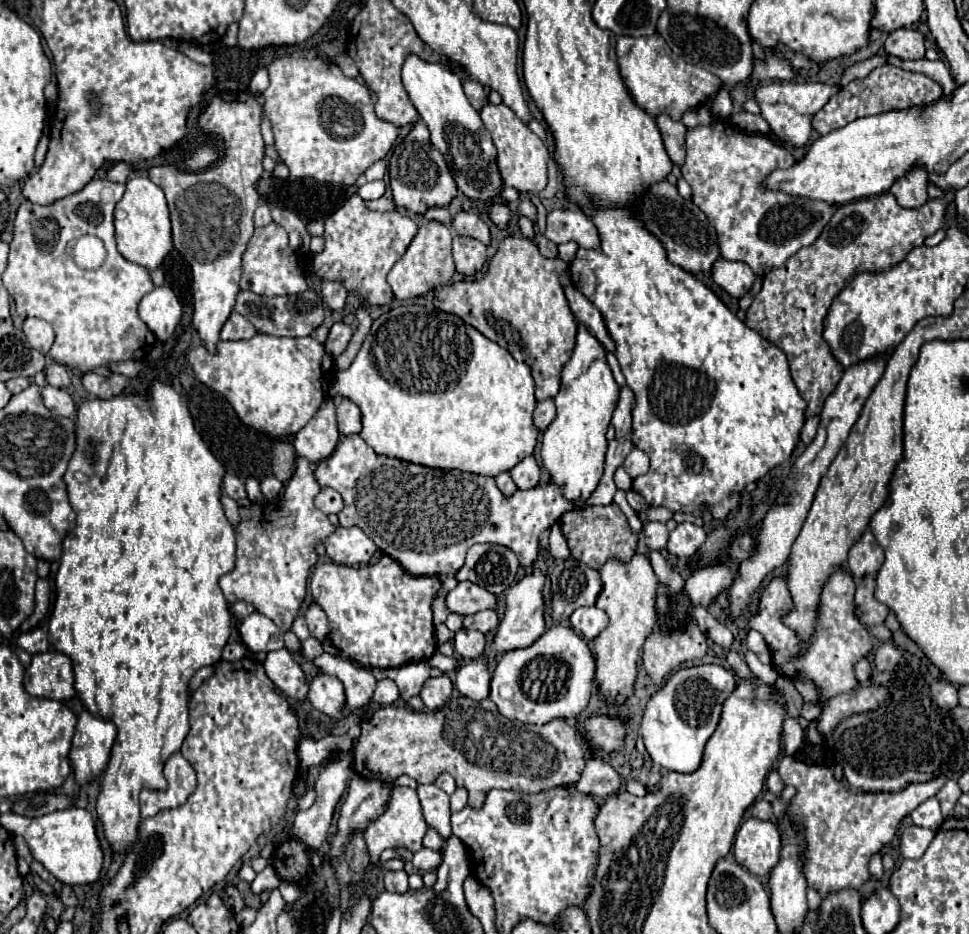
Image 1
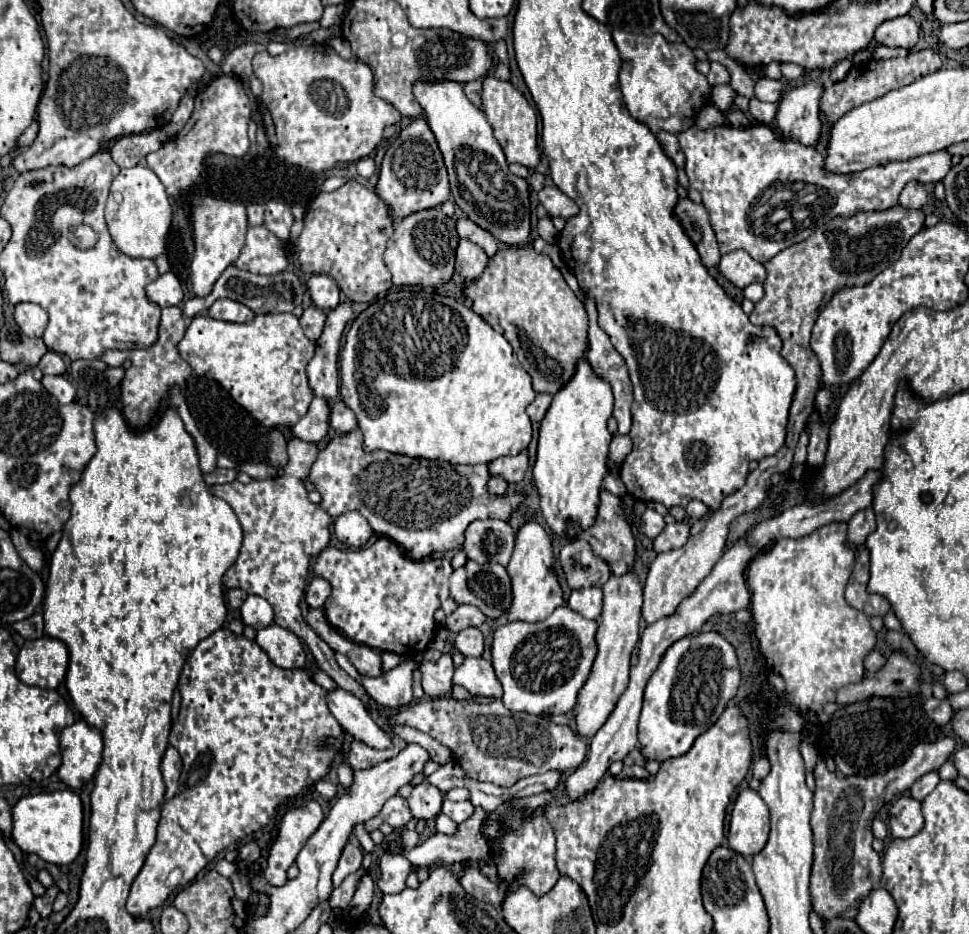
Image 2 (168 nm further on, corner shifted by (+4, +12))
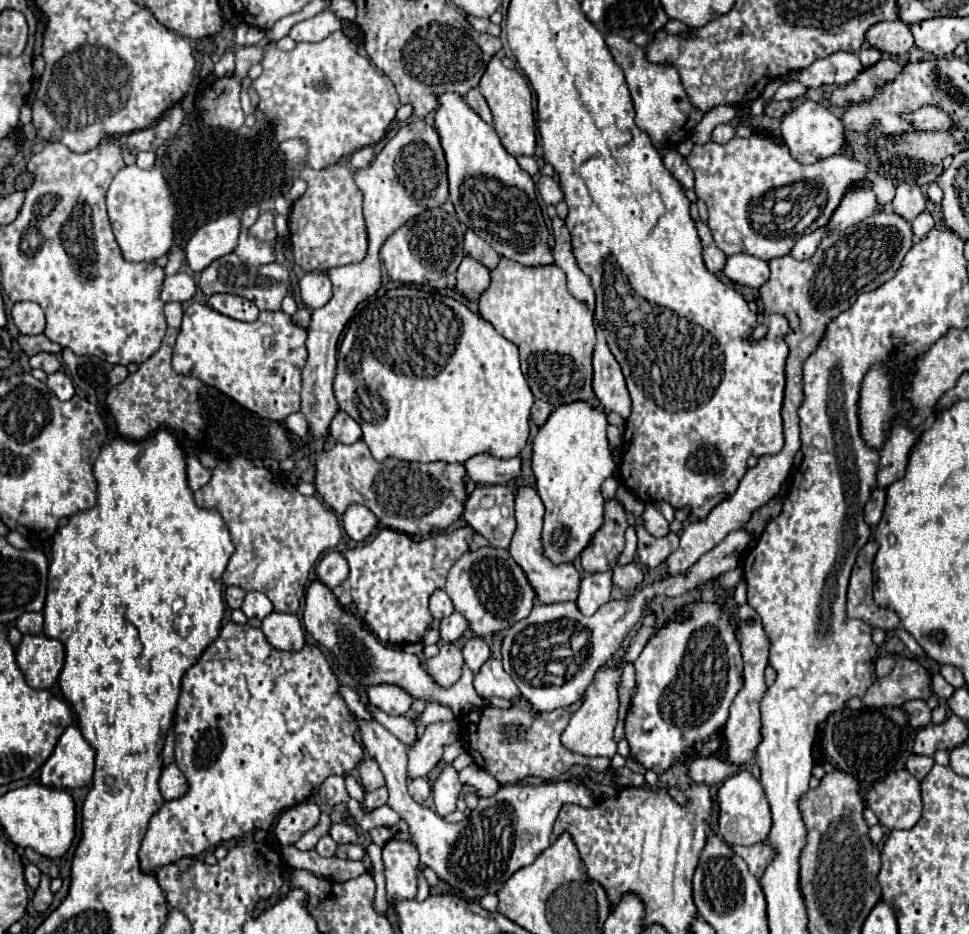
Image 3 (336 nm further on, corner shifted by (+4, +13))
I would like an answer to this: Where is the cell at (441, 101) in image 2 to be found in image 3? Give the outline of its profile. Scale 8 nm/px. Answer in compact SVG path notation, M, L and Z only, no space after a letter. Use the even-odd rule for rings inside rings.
M456 93L440 95L434 125L446 153L450 201L456 207L458 221L488 241L488 245L506 259L526 267L554 263L534 181L518 165L516 157L504 149L494 127L484 123Z

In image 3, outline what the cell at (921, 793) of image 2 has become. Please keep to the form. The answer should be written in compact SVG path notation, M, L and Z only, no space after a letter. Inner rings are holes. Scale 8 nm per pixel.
M910 753L908 755L908 761L906 761L906 769L916 777L916 779L924 779L928 775L928 771L932 769L934 765L934 759L932 757L916 757L916 753Z

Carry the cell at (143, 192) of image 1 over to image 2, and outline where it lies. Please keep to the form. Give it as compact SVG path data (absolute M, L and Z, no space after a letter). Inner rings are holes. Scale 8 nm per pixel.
M140 164L120 170L106 204L106 224L114 244L130 258L158 258L166 248L170 222L172 206L160 178L148 166Z

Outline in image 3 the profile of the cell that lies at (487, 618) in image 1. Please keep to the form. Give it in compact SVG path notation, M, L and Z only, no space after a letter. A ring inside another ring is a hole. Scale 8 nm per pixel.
M452 613L450 617L444 617L440 621L440 639L444 643L454 643L456 639L462 637L462 633L468 629L468 623L466 619L460 615L460 613Z

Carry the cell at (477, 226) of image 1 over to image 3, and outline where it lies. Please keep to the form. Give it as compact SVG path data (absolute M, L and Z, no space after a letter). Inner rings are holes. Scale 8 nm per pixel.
M472 229L466 231L466 239L464 239L464 251L474 257L476 261L480 261L482 265L486 265L488 269L494 269L500 261L500 255L484 241L480 239Z

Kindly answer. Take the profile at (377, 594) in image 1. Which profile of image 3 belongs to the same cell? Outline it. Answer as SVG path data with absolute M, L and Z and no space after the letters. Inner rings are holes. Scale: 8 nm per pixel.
M470 525L420 539L384 527L374 541L344 553L350 565L350 575L340 587L334 589L334 595L342 605L354 607L354 613L364 619L382 643L418 643L432 621L428 611L430 595L444 587L450 567L468 549L474 535L476 531Z

